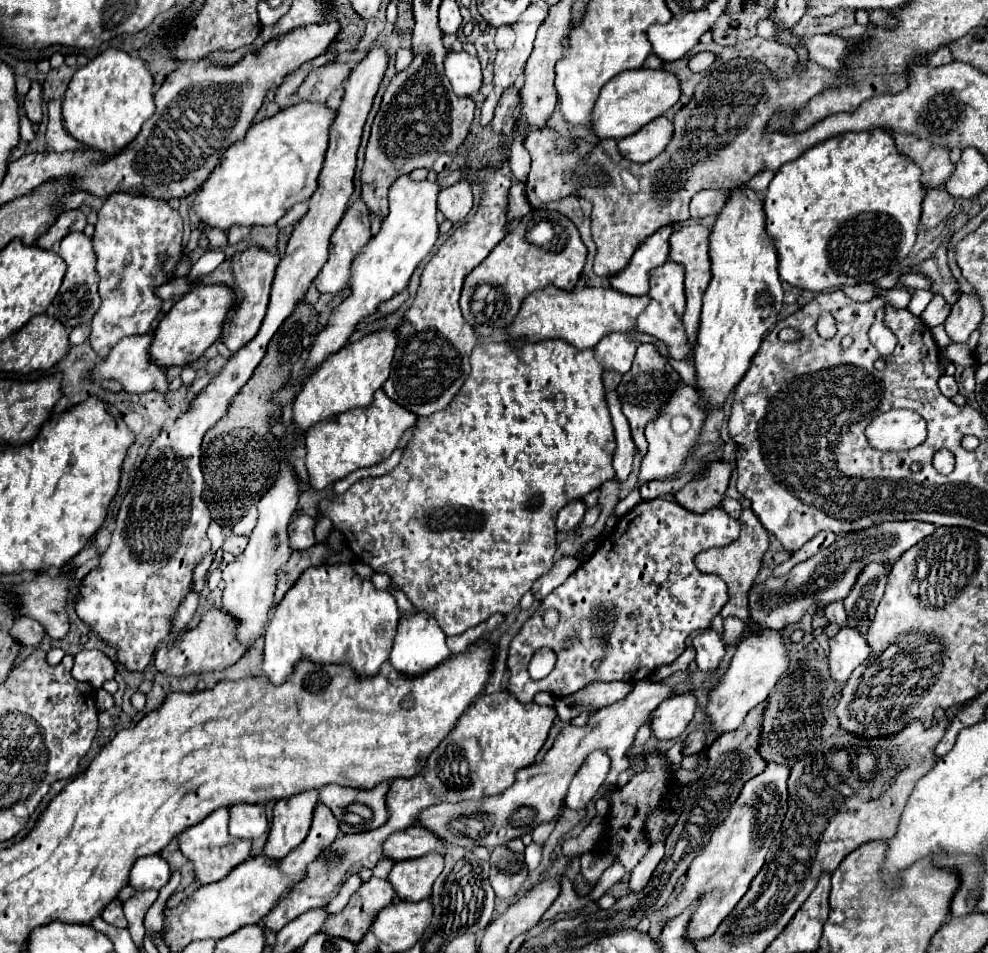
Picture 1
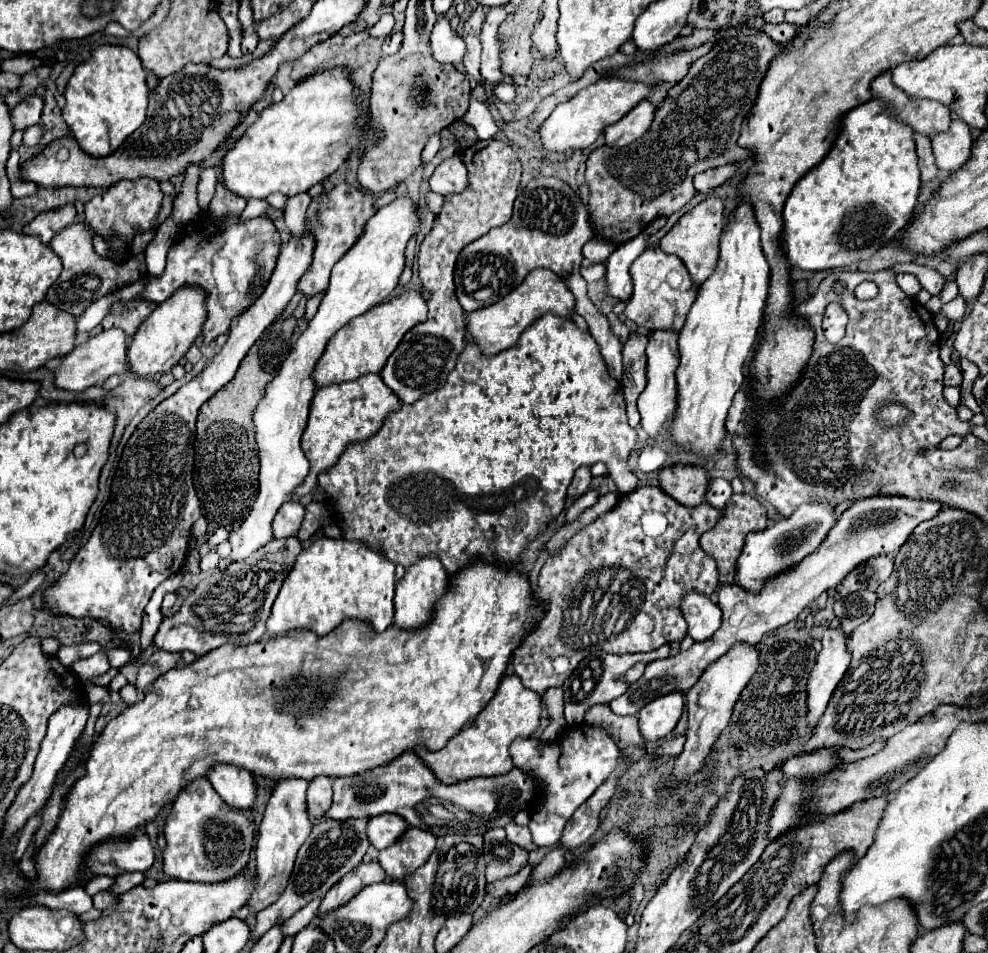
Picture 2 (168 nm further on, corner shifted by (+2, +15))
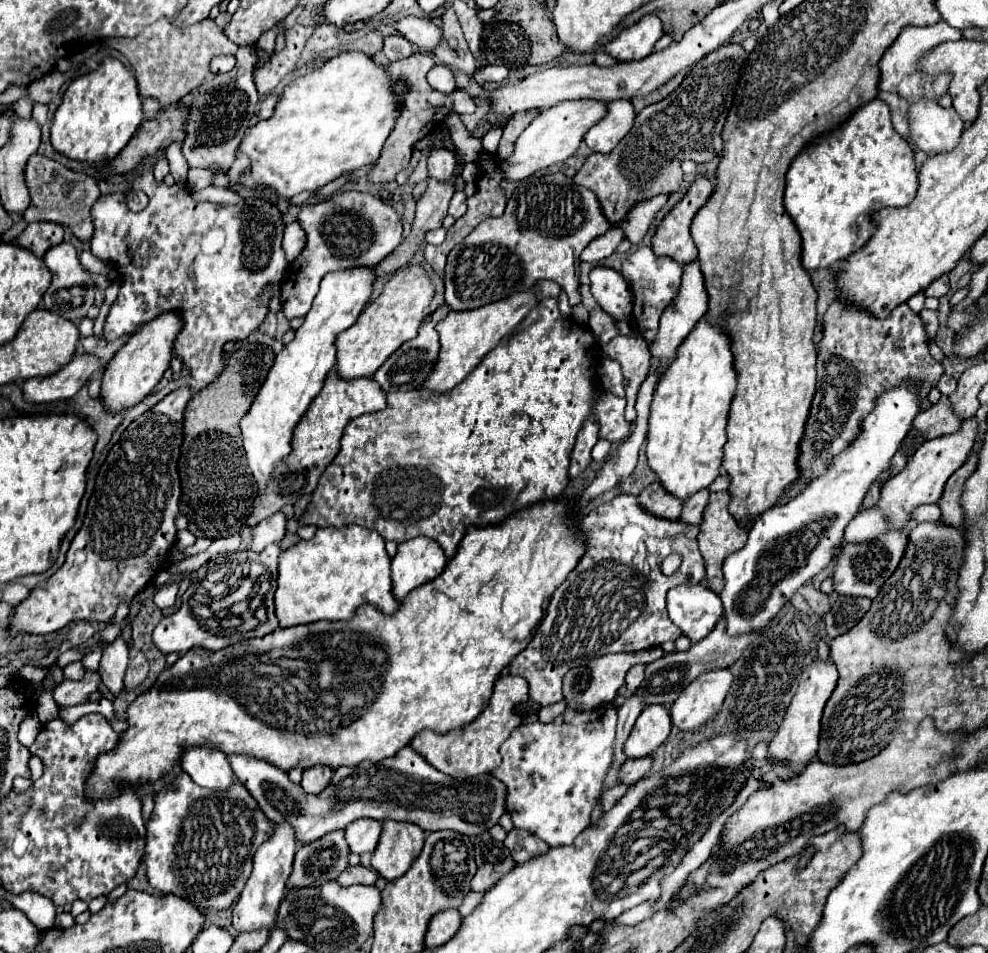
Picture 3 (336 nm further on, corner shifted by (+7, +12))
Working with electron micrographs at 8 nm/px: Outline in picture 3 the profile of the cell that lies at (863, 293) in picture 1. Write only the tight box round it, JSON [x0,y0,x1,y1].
[925,275,949,297]

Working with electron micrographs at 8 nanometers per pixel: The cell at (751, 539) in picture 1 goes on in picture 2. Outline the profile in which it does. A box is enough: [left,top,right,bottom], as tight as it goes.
[700,494,768,584]

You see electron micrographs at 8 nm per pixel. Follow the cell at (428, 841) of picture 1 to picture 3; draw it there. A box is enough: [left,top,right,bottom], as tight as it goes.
[345,819,381,853]

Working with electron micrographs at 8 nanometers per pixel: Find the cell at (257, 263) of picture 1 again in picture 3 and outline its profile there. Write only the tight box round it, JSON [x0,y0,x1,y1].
[91,171,287,383]

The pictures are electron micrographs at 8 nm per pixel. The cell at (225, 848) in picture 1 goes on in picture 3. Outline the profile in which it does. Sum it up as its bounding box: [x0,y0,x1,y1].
[145,771,273,911]

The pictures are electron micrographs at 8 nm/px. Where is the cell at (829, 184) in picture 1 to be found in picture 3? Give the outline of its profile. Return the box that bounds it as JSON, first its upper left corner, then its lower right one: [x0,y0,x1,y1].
[783,99,917,271]

